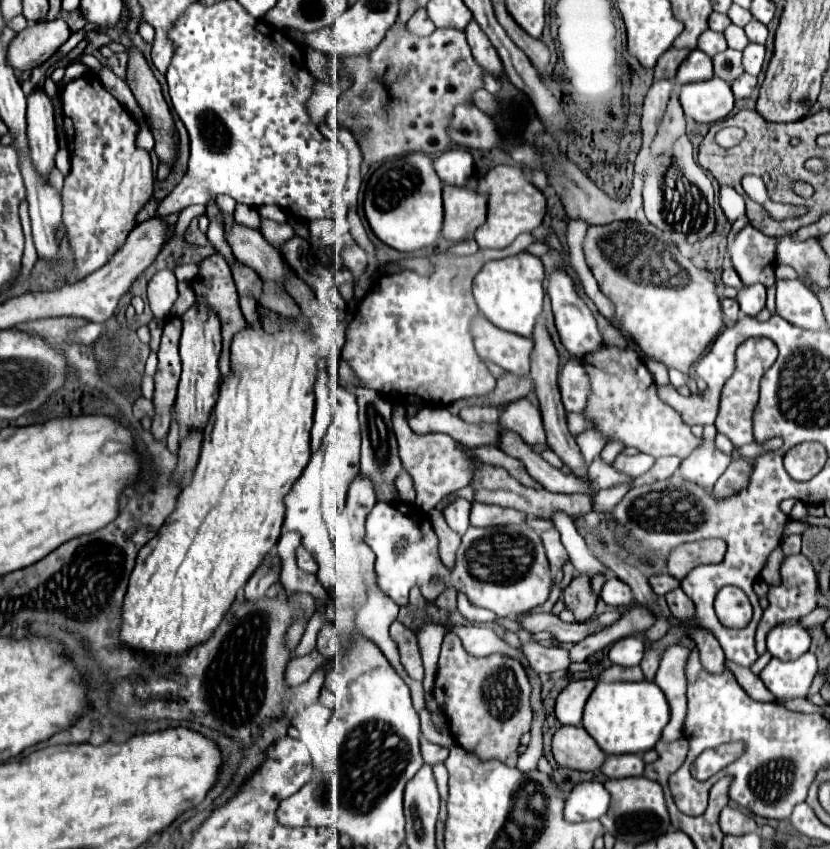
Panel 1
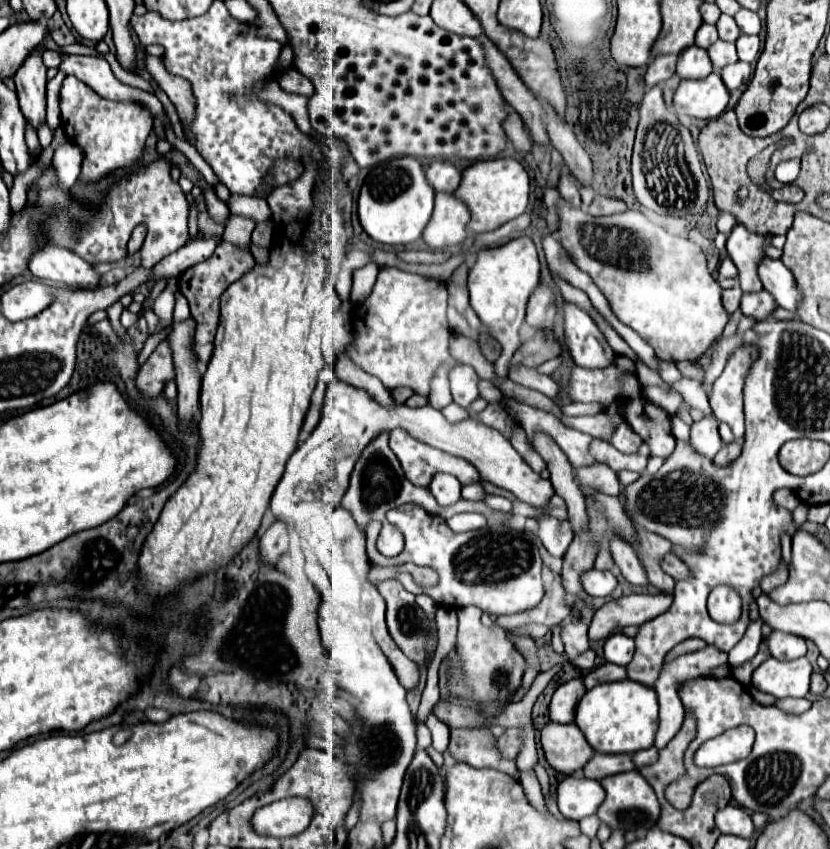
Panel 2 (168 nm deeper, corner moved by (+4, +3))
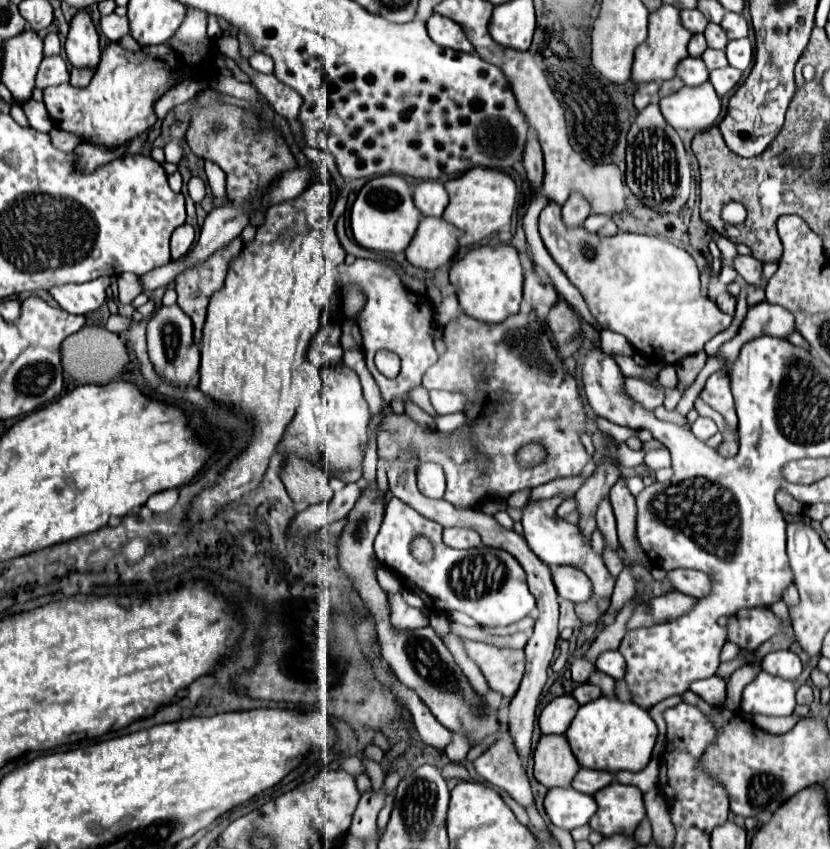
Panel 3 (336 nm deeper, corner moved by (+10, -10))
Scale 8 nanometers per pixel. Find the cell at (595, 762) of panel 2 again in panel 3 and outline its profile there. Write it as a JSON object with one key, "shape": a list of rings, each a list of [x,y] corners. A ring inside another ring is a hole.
{"shape":[[[581,768],[577,776],[573,778],[573,788],[583,792],[583,794],[595,794],[601,788],[605,788],[609,782],[613,782],[613,774],[607,770],[589,770]]]}

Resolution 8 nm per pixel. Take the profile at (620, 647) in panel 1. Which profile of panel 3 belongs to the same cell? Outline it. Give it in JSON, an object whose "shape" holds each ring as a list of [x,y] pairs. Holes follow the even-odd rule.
{"shape":[[[613,650],[613,652],[603,652],[603,654],[597,658],[595,666],[597,666],[597,670],[609,674],[609,676],[615,678],[615,680],[619,680],[619,678],[625,676],[625,660],[623,660],[621,652],[617,652],[617,650]]]}

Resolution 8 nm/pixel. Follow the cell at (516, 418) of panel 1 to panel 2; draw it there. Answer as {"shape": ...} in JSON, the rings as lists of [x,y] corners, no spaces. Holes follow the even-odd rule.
{"shape":[[[545,435],[535,437],[535,451],[545,459],[547,469],[551,473],[551,483],[555,487],[555,493],[565,499],[569,509],[569,521],[573,525],[573,531],[585,529],[587,513],[585,513],[585,495],[575,483],[573,467],[567,459],[567,455],[553,443],[553,439],[547,439]]]}

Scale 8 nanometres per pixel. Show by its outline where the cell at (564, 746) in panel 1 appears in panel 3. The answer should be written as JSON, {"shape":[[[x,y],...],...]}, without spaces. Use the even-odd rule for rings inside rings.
{"shape":[[[541,736],[535,748],[535,780],[545,788],[565,788],[571,786],[579,762],[571,752],[565,736]]]}

